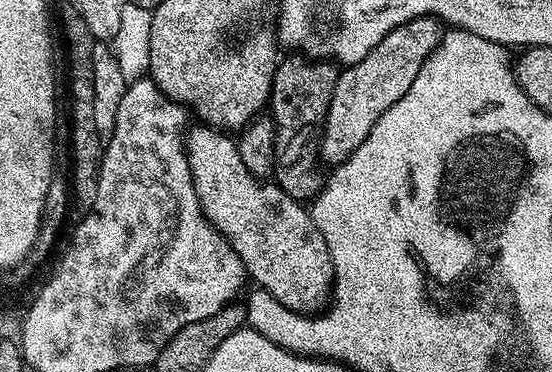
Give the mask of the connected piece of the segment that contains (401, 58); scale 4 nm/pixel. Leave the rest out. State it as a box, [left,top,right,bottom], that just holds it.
[320,19,444,164]

